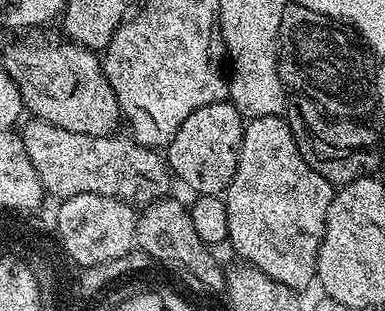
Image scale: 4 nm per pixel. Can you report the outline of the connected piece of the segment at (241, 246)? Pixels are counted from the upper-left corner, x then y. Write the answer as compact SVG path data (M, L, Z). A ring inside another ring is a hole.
M284 116L275 117L254 117L244 122L245 134L241 140L241 150L239 151L239 163L235 167L235 175L231 179L228 189L223 194L223 200L227 207L227 227L229 235L228 244L233 244L233 249L238 253L242 262L248 263L257 268L261 272L265 272L271 279L277 280L279 283L285 284L294 291L301 291L304 285L313 285L315 274L317 272L317 256L319 255L319 247L321 240L325 234L325 220L327 219L327 211L333 202L335 192L334 186L330 185L327 179L323 179L323 175L319 175L306 163L303 155L299 155L299 147L295 143L295 139L289 130L289 124L285 122Z

